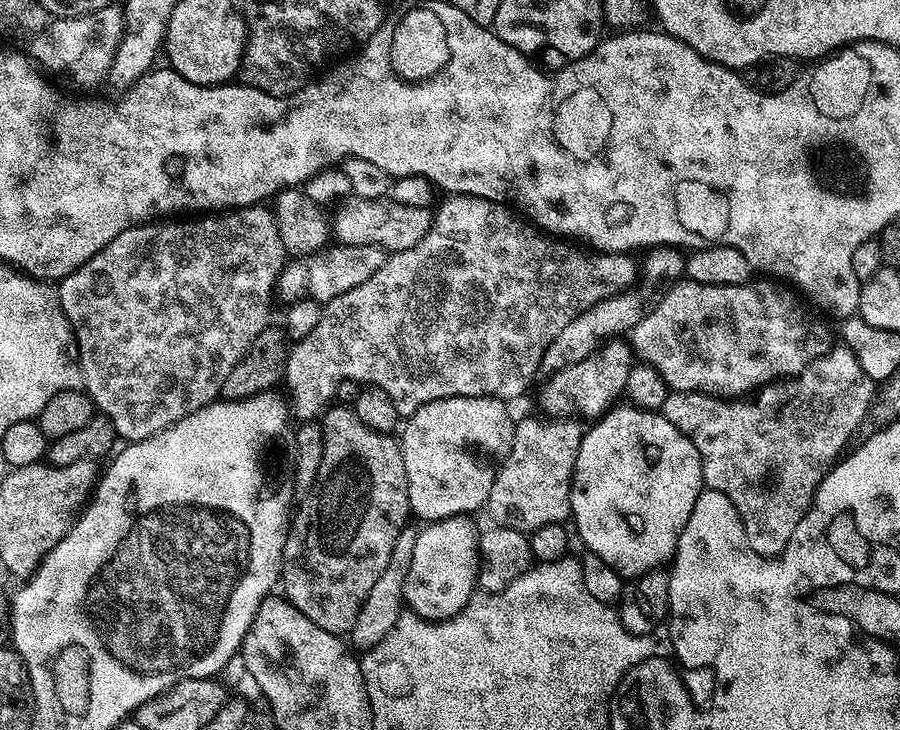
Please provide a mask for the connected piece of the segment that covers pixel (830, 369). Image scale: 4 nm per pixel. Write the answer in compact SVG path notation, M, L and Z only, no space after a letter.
M832 346L829 347L826 355L819 356L818 359L813 360L803 370L797 372L795 376L773 380L763 385L755 393L755 396L757 395L756 400L721 398L719 395L711 392L669 391L662 409L662 414L667 420L674 422L674 426L678 426L678 430L682 434L686 434L694 442L694 446L698 450L700 461L702 462L702 474L704 475L705 485L714 490L718 490L722 494L726 494L726 498L730 498L730 502L736 507L738 514L742 518L744 529L746 530L746 538L750 542L752 549L760 557L779 556L785 546L792 543L794 530L798 530L798 522L802 522L802 518L810 510L812 499L816 497L818 486L824 481L824 475L832 468L832 465L837 460L841 459L842 453L849 447L848 439L859 430L860 423L866 418L869 419L870 413L873 411L874 397L877 395L877 392L877 385L864 373L862 366L859 365L858 358L854 356L851 349L843 346L837 346L837 348L836 346Z

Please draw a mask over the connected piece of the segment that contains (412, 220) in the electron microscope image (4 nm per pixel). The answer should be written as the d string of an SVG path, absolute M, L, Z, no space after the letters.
M390 198L382 200L349 199L340 213L334 216L334 236L340 244L366 246L373 244L384 249L385 253L410 250L410 246L418 246L432 229L434 212L432 208L418 206L402 206L395 204Z

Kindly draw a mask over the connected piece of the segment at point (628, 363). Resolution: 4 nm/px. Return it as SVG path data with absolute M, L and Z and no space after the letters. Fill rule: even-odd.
M617 338L603 344L590 358L566 366L558 374L549 377L545 382L540 400L544 403L543 411L554 418L599 418L617 403L619 396L625 395L630 370L634 363L634 353L627 339Z

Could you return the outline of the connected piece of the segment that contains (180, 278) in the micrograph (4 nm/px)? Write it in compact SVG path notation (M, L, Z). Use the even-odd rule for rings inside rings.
M253 206L251 208L234 208L225 210L219 214L200 214L195 218L164 218L159 222L149 222L147 224L139 224L136 228L126 230L122 234L118 234L118 238L114 238L114 242L110 242L102 250L98 250L98 254L94 254L94 258L90 258L82 266L78 266L78 270L74 270L74 274L70 274L65 280L59 281L58 295L60 297L60 305L68 319L68 325L72 328L74 337L74 356L80 366L80 379L82 381L83 391L87 392L91 398L95 411L99 413L103 419L112 425L117 437L124 442L135 442L145 440L154 434L158 434L162 430L166 430L170 426L174 426L182 418L186 418L190 414L194 414L198 410L202 410L207 404L213 403L220 396L222 390L222 382L226 382L226 378L230 378L230 370L234 370L234 366L238 366L238 362L246 354L246 350L250 346L250 342L254 342L254 338L258 338L258 334L262 334L262 330L269 327L270 320L268 315L272 312L272 292L277 291L278 281L280 279L280 271L286 263L286 253L282 246L282 238L278 234L278 226L276 225L276 217L273 209L268 206Z

